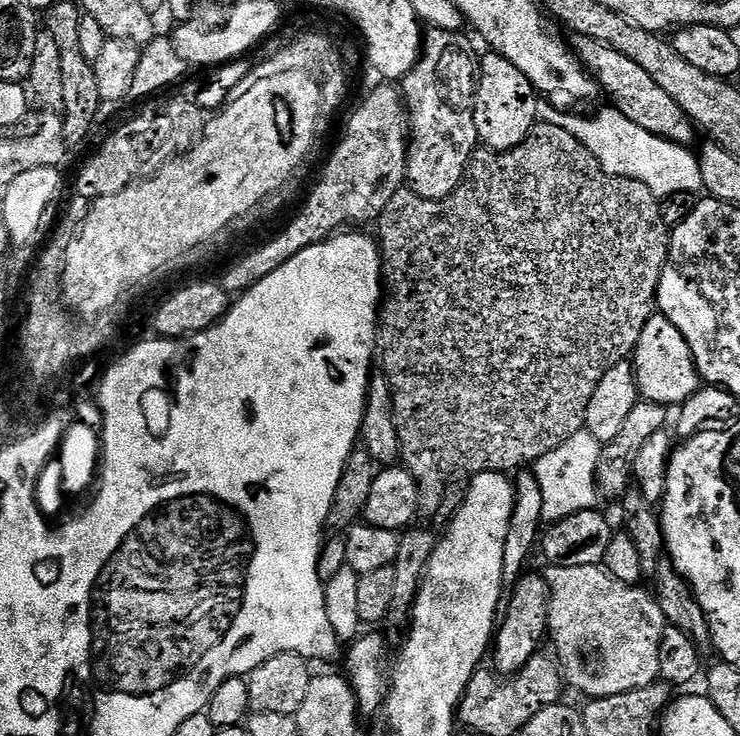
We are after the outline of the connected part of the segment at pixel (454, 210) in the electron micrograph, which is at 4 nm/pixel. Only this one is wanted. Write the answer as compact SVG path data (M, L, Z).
M537 122L530 130L527 138L517 148L511 148L505 152L477 151L472 157L472 163L468 166L468 175L465 176L464 181L456 187L452 196L447 196L444 200L427 200L405 186L394 194L394 198L390 198L390 202L386 202L386 210L382 210L378 221L378 227L380 227L378 247L382 261L382 284L386 291L382 296L382 311L378 321L376 347L378 349L379 367L380 364L384 367L383 379L387 380L394 398L394 422L398 426L402 464L420 486L420 510L418 516L421 521L432 522L428 520L434 519L439 514L440 507L444 504L444 495L448 492L448 484L454 483L455 480L464 482L483 472L515 473L525 466L535 465L536 461L541 460L546 454L550 454L550 450L562 446L574 434L585 431L586 410L590 406L590 398L594 398L594 390L598 390L598 382L602 382L602 378L606 378L606 370L614 370L614 366L625 363L635 353L638 338L642 338L642 326L646 326L646 322L650 322L650 318L657 311L656 291L668 261L668 245L670 243L670 229L662 218L660 206L661 201L654 195L650 186L630 178L608 175L604 171L604 167L598 162L595 154L582 142L578 142L578 138L574 138L574 134L570 134L565 130L563 123L560 122L556 122L556 124Z

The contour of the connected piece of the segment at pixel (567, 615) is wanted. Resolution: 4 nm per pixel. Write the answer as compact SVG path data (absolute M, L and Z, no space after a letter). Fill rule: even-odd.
M552 566L547 569L548 582L548 630L550 640L560 651L558 663L569 689L577 688L588 698L606 698L614 694L626 694L630 690L642 690L660 680L658 650L662 646L662 634L666 621L662 606L658 606L655 595L636 584L627 584L613 576L607 567Z

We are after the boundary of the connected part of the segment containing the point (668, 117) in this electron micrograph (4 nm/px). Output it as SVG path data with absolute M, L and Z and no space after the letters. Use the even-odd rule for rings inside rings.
M580 34L575 38L576 55L606 94L608 92L612 98L611 103L623 116L642 126L642 130L650 130L650 134L661 136L664 140L685 146L695 145L698 129L691 116L685 114L682 106L678 106L678 102L674 102L674 98L670 98L670 94L666 94L666 90L662 90L662 86L654 82L654 78L646 70L642 70L638 62L634 62L634 58L628 58L626 54L622 54L622 50L614 50L614 46L603 44L601 40L590 36Z

